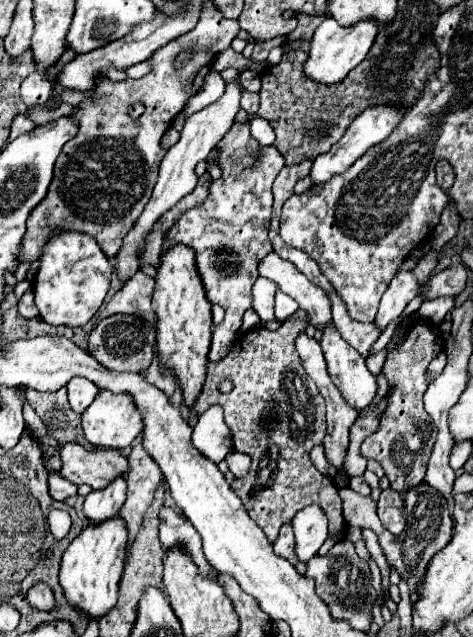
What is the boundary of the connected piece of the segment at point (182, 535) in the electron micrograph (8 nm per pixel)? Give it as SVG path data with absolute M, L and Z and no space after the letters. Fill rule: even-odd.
M166 506L160 510L160 544L166 550L182 544L184 550L192 556L194 564L198 566L200 576L212 574L212 566L204 558L202 540L200 540L196 528L184 516L180 516L176 510L166 508Z

